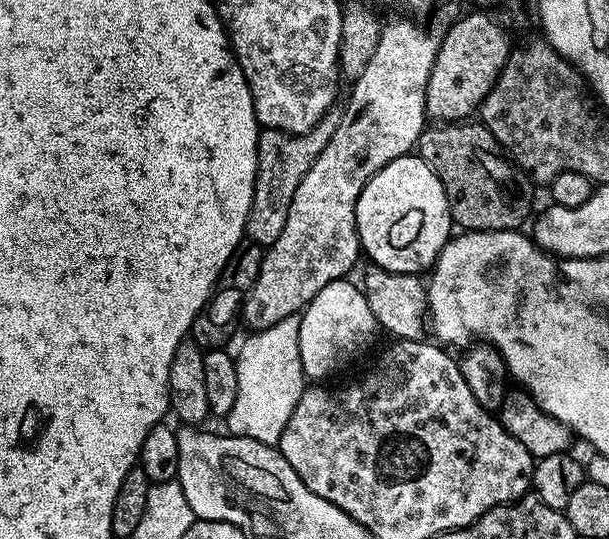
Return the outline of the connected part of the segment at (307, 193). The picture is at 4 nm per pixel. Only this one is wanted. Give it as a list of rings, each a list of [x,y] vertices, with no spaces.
[[[403,17],[389,22],[388,25],[386,22],[380,28],[377,51],[373,51],[373,59],[369,59],[369,63],[365,65],[365,71],[361,71],[361,75],[354,78],[352,85],[355,86],[352,87],[351,94],[347,97],[347,110],[342,110],[339,113],[337,131],[333,131],[333,139],[329,139],[329,143],[325,143],[325,151],[321,151],[321,155],[317,155],[313,167],[309,167],[309,171],[305,171],[305,179],[301,179],[301,183],[293,195],[293,203],[289,203],[289,219],[285,219],[285,231],[281,231],[281,235],[277,235],[274,243],[266,246],[263,254],[263,262],[261,263],[261,271],[257,275],[253,287],[243,299],[241,321],[244,321],[248,325],[248,330],[254,331],[256,329],[264,329],[265,327],[273,327],[273,323],[281,323],[281,319],[289,319],[289,315],[293,315],[294,313],[302,314],[309,302],[317,295],[317,291],[321,291],[321,287],[325,287],[331,281],[346,278],[350,274],[347,272],[354,267],[355,260],[361,257],[359,232],[357,231],[357,223],[355,222],[357,199],[361,195],[365,183],[369,183],[369,179],[373,179],[373,175],[377,175],[377,171],[381,171],[386,165],[393,163],[393,159],[408,156],[418,146],[419,136],[423,133],[429,121],[427,108],[425,107],[425,95],[429,87],[429,75],[433,71],[433,63],[437,59],[437,51],[443,42],[444,32],[445,29],[442,24],[440,26],[431,25],[426,29],[425,26],[418,25],[415,21],[406,21]]]

